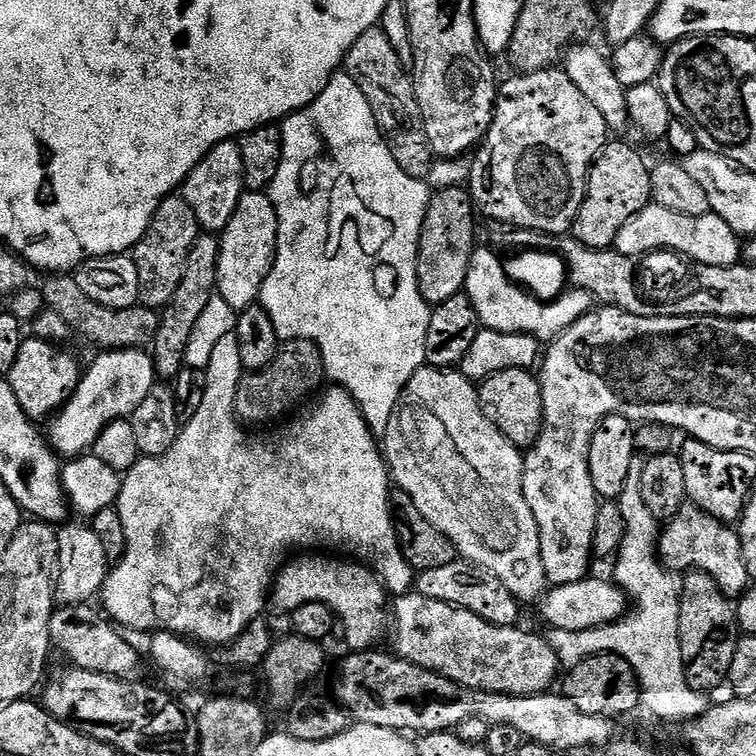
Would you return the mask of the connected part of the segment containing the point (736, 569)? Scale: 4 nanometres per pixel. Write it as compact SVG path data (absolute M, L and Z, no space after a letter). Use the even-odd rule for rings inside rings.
M691 502L685 503L682 511L663 525L658 537L658 555L661 564L673 574L704 572L712 576L729 598L743 596L750 587L737 529L715 520Z

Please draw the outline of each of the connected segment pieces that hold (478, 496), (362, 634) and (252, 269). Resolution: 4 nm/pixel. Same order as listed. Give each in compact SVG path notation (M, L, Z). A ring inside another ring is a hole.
M431 366L419 368L414 374L414 378L410 378L410 382L404 387L404 395L400 396L395 406L394 414L391 415L390 424L386 431L382 433L382 452L393 483L407 494L411 501L414 502L414 506L418 507L418 512L436 530L441 530L442 534L450 538L451 544L456 548L457 555L465 563L471 564L473 567L488 573L493 579L499 581L500 584L506 587L509 594L516 597L517 601L525 602L524 600L533 600L533 602L536 602L543 597L546 589L549 587L549 582L544 573L544 567L542 566L542 550L540 549L538 522L534 518L534 510L530 510L530 502L526 502L526 498L524 497L524 487L522 486L522 478L524 477L524 452L517 448L515 444L511 444L484 417L484 412L480 408L478 399L478 388L473 381L464 379L464 375L459 370L445 370Z
M304 554L301 560L289 559L276 573L270 593L271 607L276 612L291 614L304 604L324 604L339 623L340 620L344 623L344 640L349 651L364 652L375 647L384 628L386 597L379 579L363 563L316 555L320 554Z
M260 190L245 191L219 243L216 294L234 311L244 311L259 299L261 284L276 256L277 214L267 194Z

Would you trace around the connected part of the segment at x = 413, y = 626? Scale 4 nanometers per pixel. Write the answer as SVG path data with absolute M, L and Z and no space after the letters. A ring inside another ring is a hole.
M413 590L395 597L392 612L396 615L395 655L411 664L445 676L463 688L472 688L475 692L497 692L507 696L539 696L547 693L556 680L556 671L562 665L556 659L554 650L548 645L543 635L535 636L532 632L523 632L520 626L498 626L482 619L465 608L455 608L452 604L431 600Z

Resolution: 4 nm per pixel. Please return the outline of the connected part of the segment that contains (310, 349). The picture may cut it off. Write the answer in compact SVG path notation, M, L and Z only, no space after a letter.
M289 340L276 353L270 366L245 375L237 388L233 412L243 425L264 424L287 417L308 394L324 382L324 363L316 344L309 340Z

